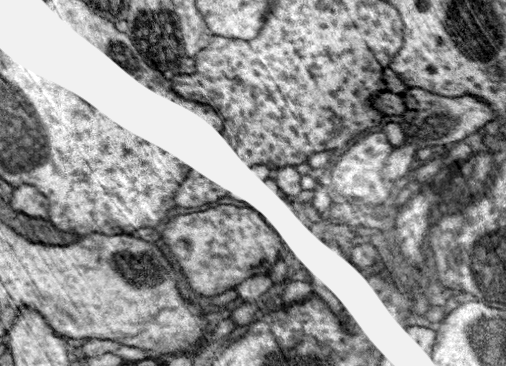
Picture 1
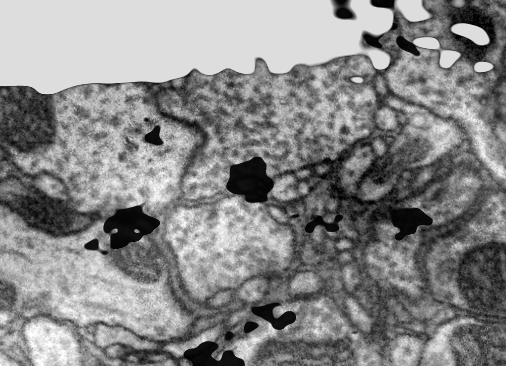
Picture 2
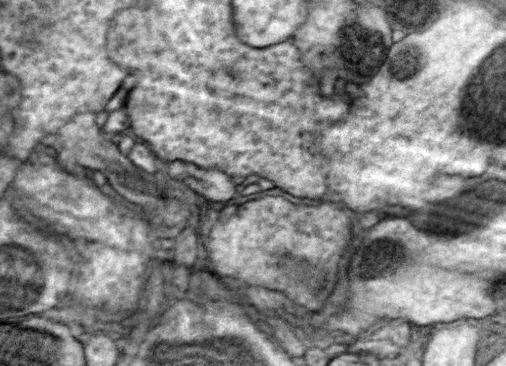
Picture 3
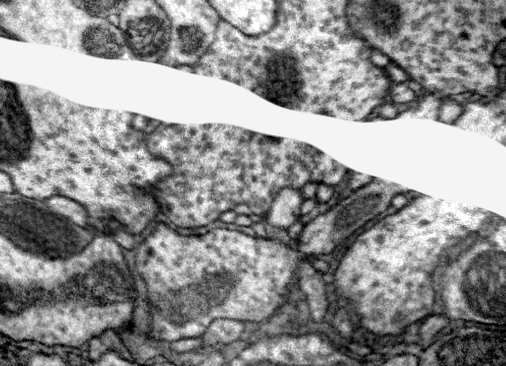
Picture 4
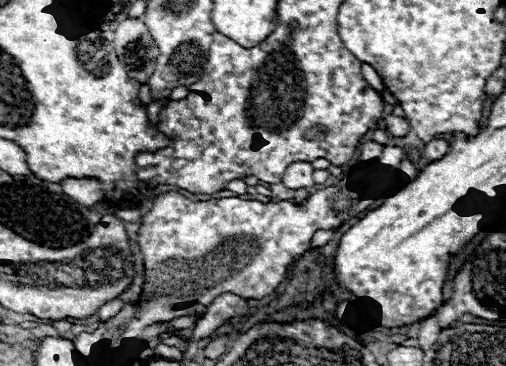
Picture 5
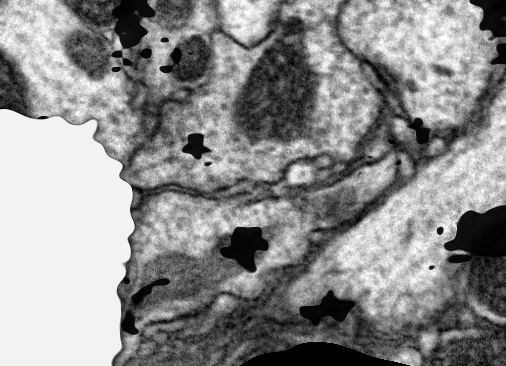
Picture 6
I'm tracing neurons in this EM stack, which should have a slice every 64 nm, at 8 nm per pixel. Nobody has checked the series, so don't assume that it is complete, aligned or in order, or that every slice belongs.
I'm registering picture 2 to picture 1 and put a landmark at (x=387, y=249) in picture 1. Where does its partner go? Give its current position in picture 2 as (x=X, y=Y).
(x=375, y=262)

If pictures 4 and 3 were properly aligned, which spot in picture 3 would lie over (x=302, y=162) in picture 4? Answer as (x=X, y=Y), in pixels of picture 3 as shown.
(x=197, y=144)

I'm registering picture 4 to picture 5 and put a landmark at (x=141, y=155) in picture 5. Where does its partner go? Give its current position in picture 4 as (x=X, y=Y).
(x=132, y=184)

